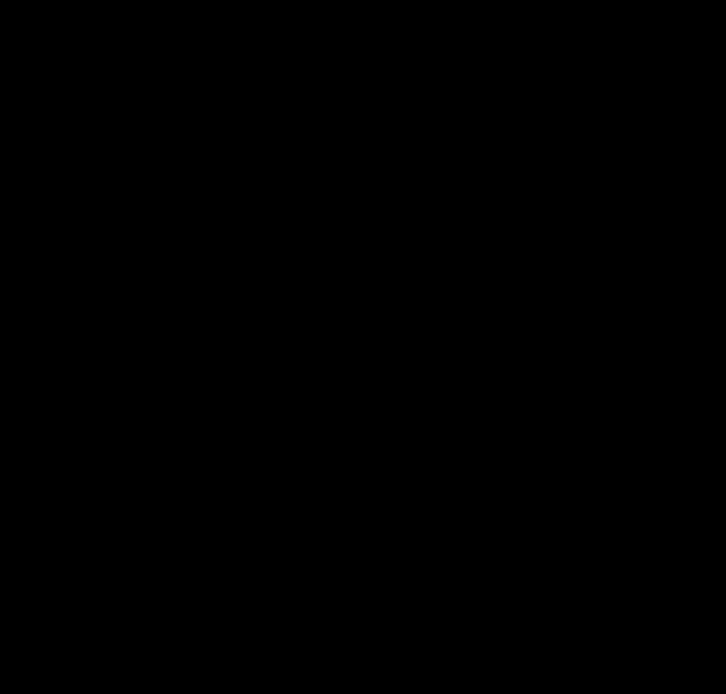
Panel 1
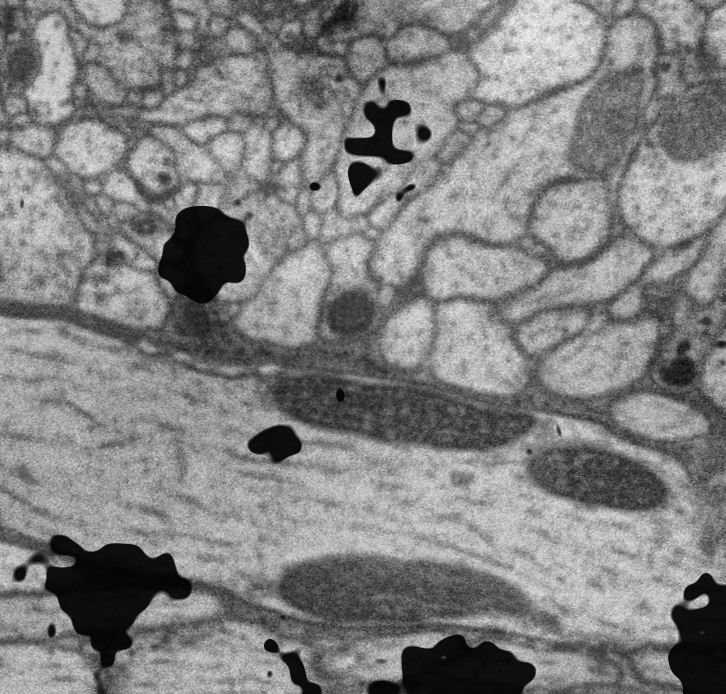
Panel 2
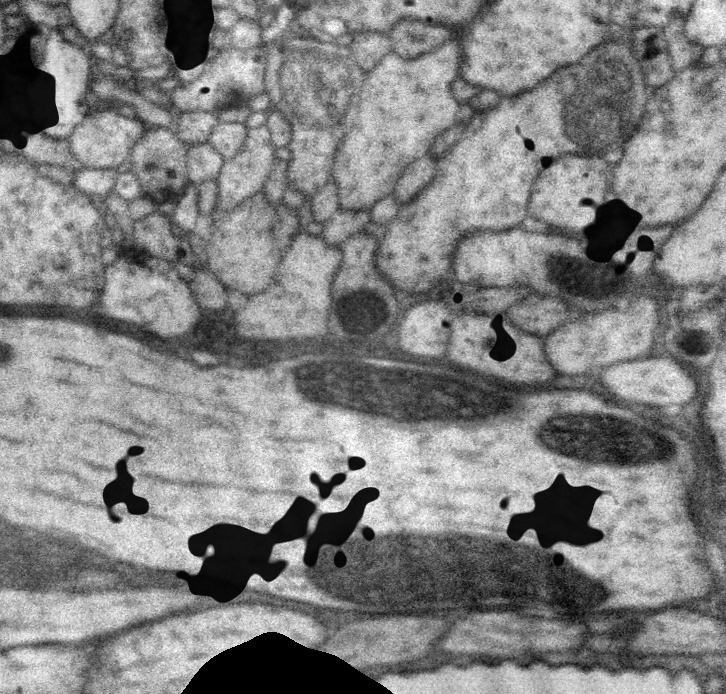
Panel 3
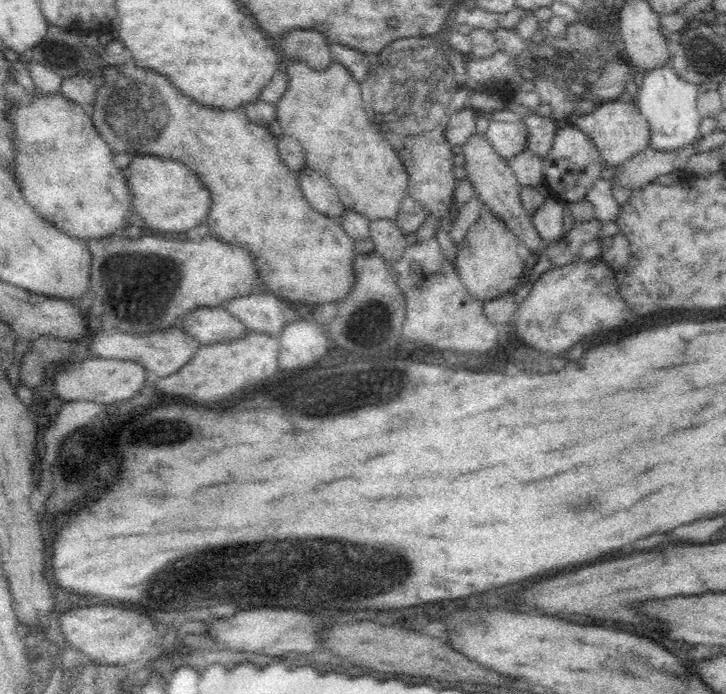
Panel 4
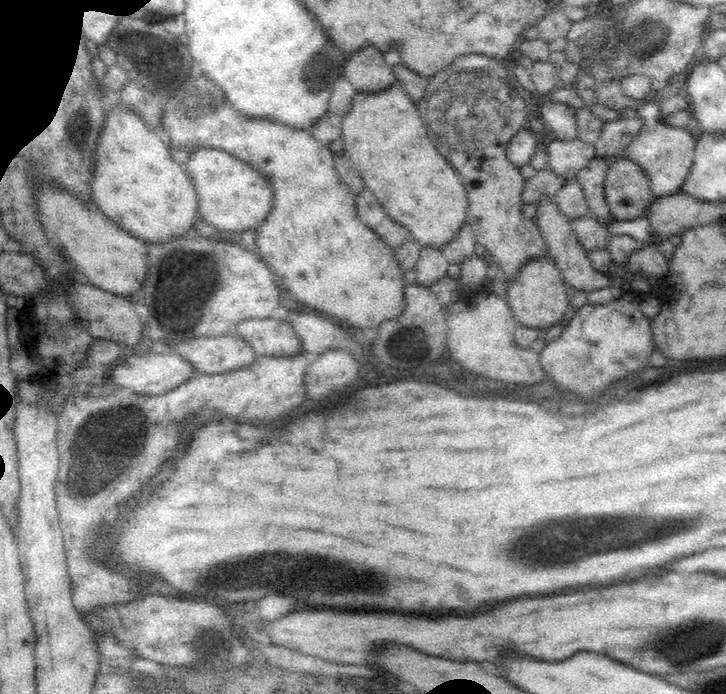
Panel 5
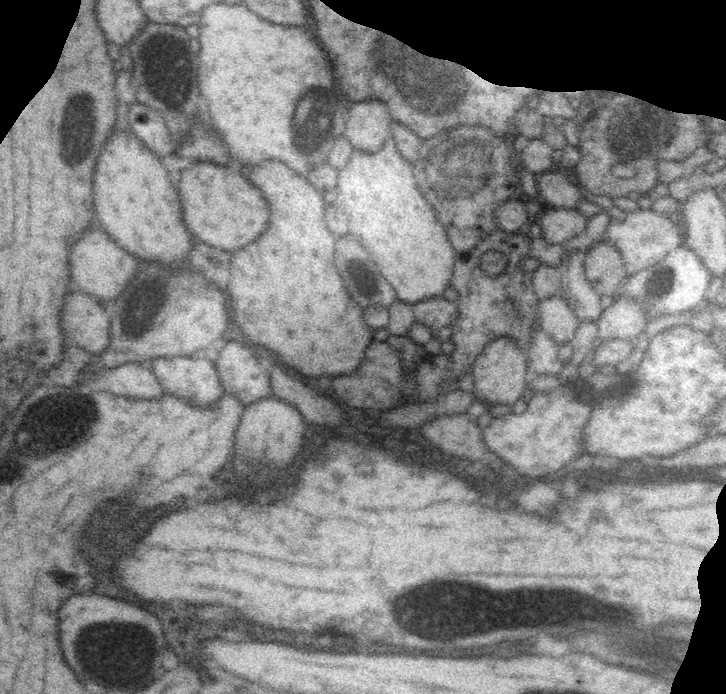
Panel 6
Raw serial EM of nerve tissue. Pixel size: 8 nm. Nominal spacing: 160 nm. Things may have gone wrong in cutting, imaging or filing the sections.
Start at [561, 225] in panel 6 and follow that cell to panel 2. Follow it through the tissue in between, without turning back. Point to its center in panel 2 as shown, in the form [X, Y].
[227, 150]

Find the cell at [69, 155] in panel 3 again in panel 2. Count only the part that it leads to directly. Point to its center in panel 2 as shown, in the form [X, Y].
[38, 140]

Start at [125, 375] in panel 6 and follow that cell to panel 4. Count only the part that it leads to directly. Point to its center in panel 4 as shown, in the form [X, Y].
[98, 380]

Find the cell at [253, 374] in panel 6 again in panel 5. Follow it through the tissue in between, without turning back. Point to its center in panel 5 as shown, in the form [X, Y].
[268, 338]

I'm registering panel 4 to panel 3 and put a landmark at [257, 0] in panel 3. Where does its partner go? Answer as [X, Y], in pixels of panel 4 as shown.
[468, 0]

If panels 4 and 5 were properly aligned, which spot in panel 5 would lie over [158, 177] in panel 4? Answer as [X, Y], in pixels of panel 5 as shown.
[206, 172]

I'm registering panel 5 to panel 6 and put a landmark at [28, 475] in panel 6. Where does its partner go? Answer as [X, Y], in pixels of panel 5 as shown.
[100, 488]

